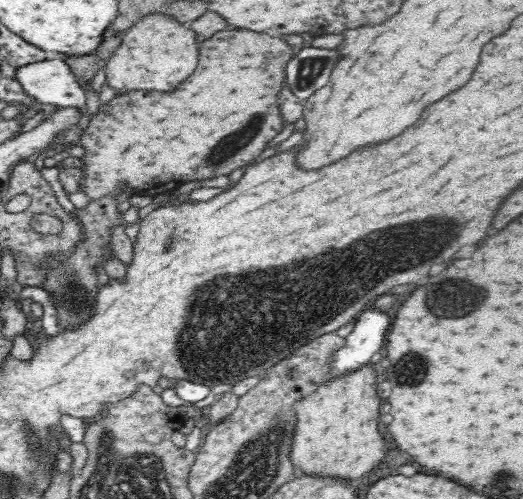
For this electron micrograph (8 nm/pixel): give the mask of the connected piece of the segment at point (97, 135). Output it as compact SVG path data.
M220 31L200 45L200 63L196 71L176 91L130 91L117 95L102 103L98 112L90 116L86 129L80 130L79 140L74 145L62 142L55 146L55 151L62 156L68 148L84 148L85 152L79 158L83 166L78 189L85 193L89 203L108 194L116 199L127 193L128 197L146 193L154 197L158 193L174 192L190 181L227 176L250 165L282 131L284 121L278 109L278 93L285 81L284 71L290 59L292 47L282 39L254 31Z

